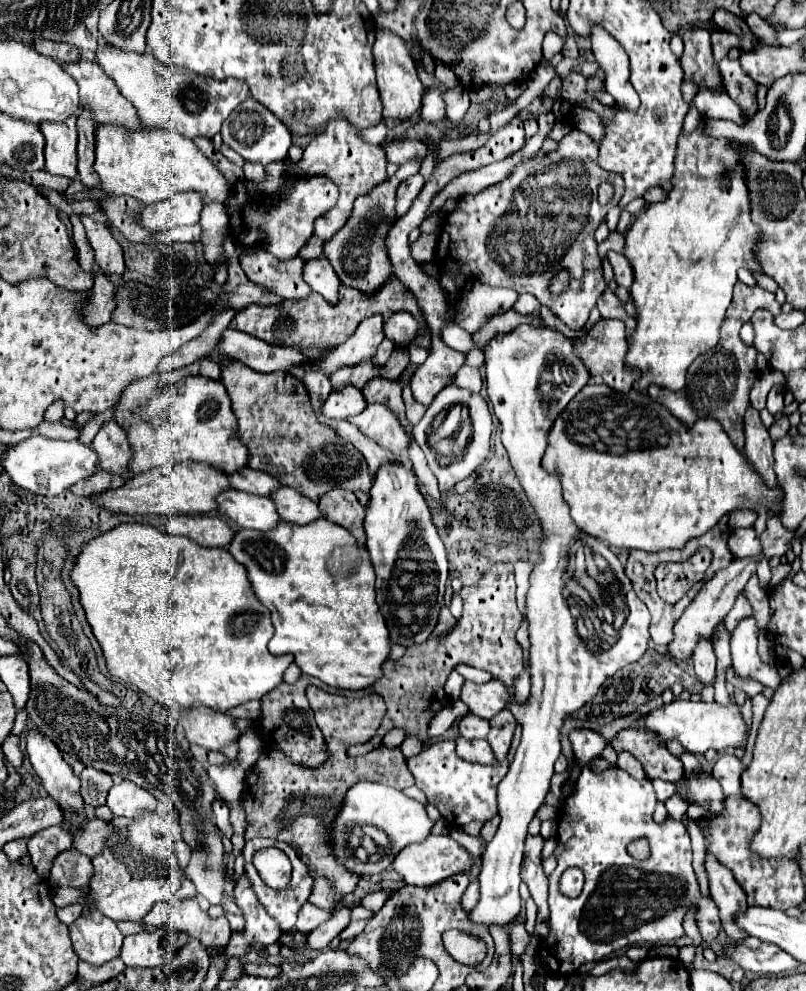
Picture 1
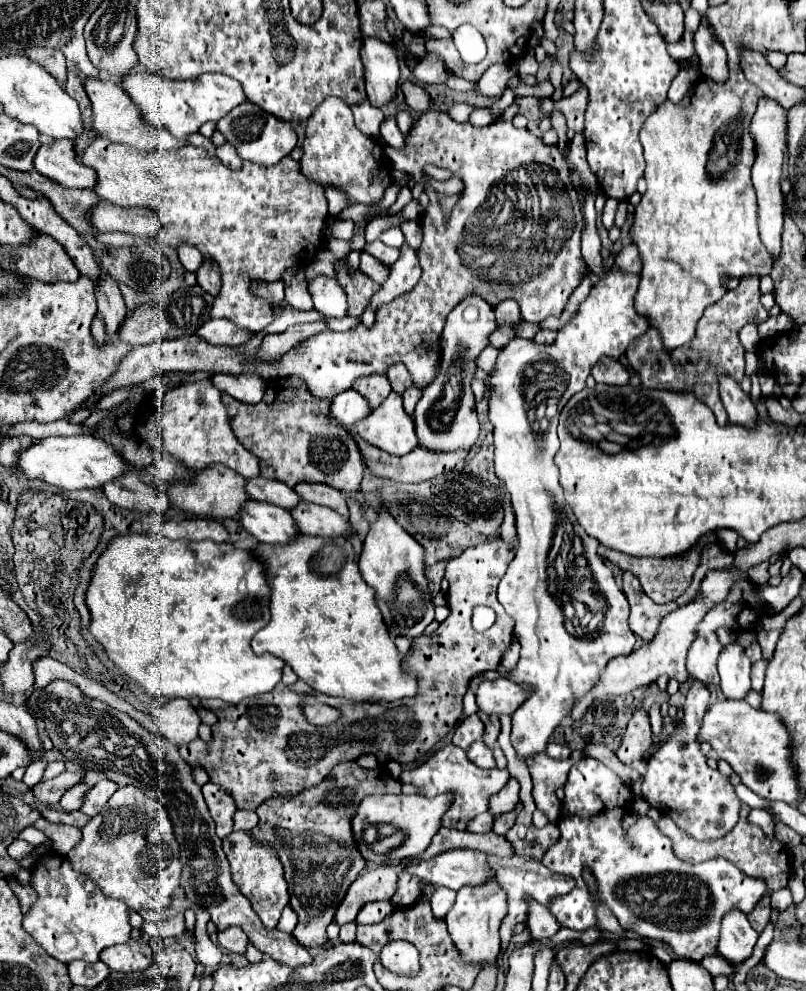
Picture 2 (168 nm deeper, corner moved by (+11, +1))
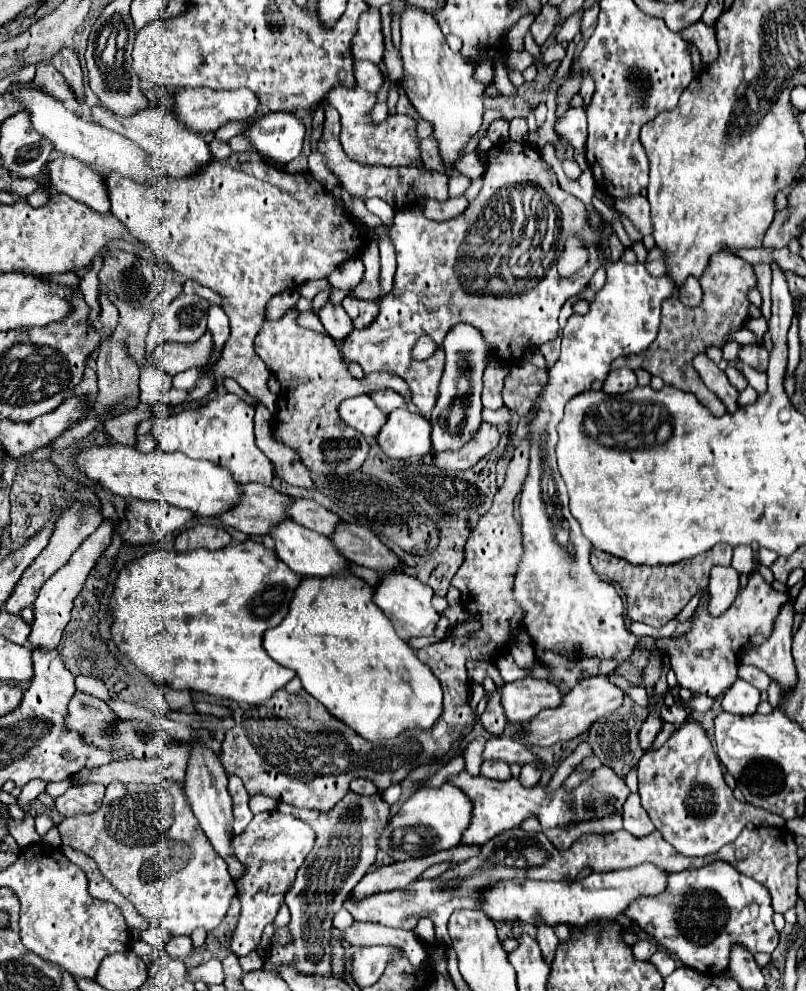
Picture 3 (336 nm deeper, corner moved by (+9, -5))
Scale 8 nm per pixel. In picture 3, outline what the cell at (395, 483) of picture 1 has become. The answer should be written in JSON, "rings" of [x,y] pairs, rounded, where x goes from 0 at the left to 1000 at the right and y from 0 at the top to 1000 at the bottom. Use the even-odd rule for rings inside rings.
{"rings":[[[484,580],[484,584],[474,584],[467,592],[467,606],[469,613],[486,625],[486,629],[494,629],[504,635],[506,641],[521,643],[521,639],[538,639],[541,629],[546,625],[543,617],[536,613],[536,594],[526,588],[519,588],[511,580]]]}

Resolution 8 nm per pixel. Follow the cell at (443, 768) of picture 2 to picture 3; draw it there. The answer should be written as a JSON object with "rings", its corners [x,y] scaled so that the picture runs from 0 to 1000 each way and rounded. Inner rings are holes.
{"rings":[[[754,774],[739,776],[727,788],[722,788],[710,798],[702,798],[700,794],[682,798],[680,790],[675,790],[675,792],[665,790],[660,794],[650,794],[643,786],[610,788],[598,782],[586,784],[578,778],[561,784],[558,790],[573,794],[588,810],[588,826],[586,826],[583,835],[576,839],[576,847],[573,847],[581,853],[600,853],[603,849],[613,847],[615,843],[643,835],[655,824],[665,824],[670,828],[672,837],[685,837],[685,835],[707,835],[710,830],[732,828],[737,824],[747,826],[759,820],[772,820],[774,808],[782,802],[782,796],[777,794],[774,786],[769,786]]]}

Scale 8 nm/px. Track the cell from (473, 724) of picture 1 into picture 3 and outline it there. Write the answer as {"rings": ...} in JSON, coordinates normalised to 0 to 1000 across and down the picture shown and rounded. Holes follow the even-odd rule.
{"rings":[[[591,744],[581,750],[578,758],[576,758],[576,766],[578,766],[578,778],[583,782],[596,782],[596,772],[598,772],[598,756],[600,756],[603,746],[600,744]]]}

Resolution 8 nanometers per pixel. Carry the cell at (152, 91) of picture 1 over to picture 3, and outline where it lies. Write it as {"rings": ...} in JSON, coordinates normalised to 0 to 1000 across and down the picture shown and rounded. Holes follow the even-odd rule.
{"rings":[[[226,90],[221,92],[221,100],[216,106],[216,116],[236,128],[241,134],[261,134],[275,128],[283,122],[298,122],[318,116],[320,112],[320,98],[308,90],[293,90],[293,92],[251,92],[251,90]]]}

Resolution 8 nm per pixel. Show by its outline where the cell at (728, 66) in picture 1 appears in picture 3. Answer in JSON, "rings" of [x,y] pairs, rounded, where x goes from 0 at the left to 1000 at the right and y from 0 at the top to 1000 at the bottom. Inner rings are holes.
{"rings":[[[866,21],[866,23],[856,25],[856,27],[851,27],[844,35],[851,41],[856,41],[859,45],[866,47],[866,51],[871,53],[871,62],[886,64],[886,60],[891,55],[891,45],[888,45],[886,29],[881,25],[876,25],[873,21]]]}

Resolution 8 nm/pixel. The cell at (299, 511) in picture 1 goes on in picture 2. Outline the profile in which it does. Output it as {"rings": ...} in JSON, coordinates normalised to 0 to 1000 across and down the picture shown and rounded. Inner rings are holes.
{"rings":[[[370,508],[365,514],[360,514],[360,520],[372,534],[372,538],[380,540],[397,540],[397,542],[432,542],[437,538],[434,526],[422,522],[417,516],[392,510],[392,508]]]}

